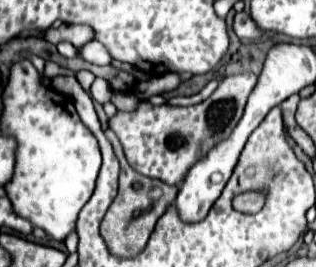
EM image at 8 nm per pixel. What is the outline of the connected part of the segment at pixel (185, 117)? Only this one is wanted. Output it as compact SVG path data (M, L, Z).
M238 73L228 75L220 81L218 89L202 103L192 107L172 107L168 103L154 107L150 101L140 101L134 111L116 111L116 115L108 117L108 127L116 133L122 143L124 155L134 171L140 175L160 179L168 185L180 185L184 181L184 173L212 149L232 133L238 125L246 99L256 85L254 73Z

